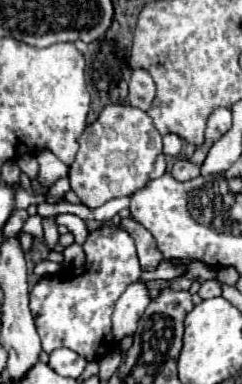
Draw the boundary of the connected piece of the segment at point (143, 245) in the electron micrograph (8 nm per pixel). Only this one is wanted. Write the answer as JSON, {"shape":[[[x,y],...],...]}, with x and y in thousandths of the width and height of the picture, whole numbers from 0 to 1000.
{"shape":[[[504,570],[496,581],[504,596],[521,596],[554,628],[562,628],[562,648],[570,648],[570,674],[579,690],[612,690],[612,695],[645,695],[645,685],[661,685],[661,654],[645,648],[645,628],[636,617],[554,570]]]}

